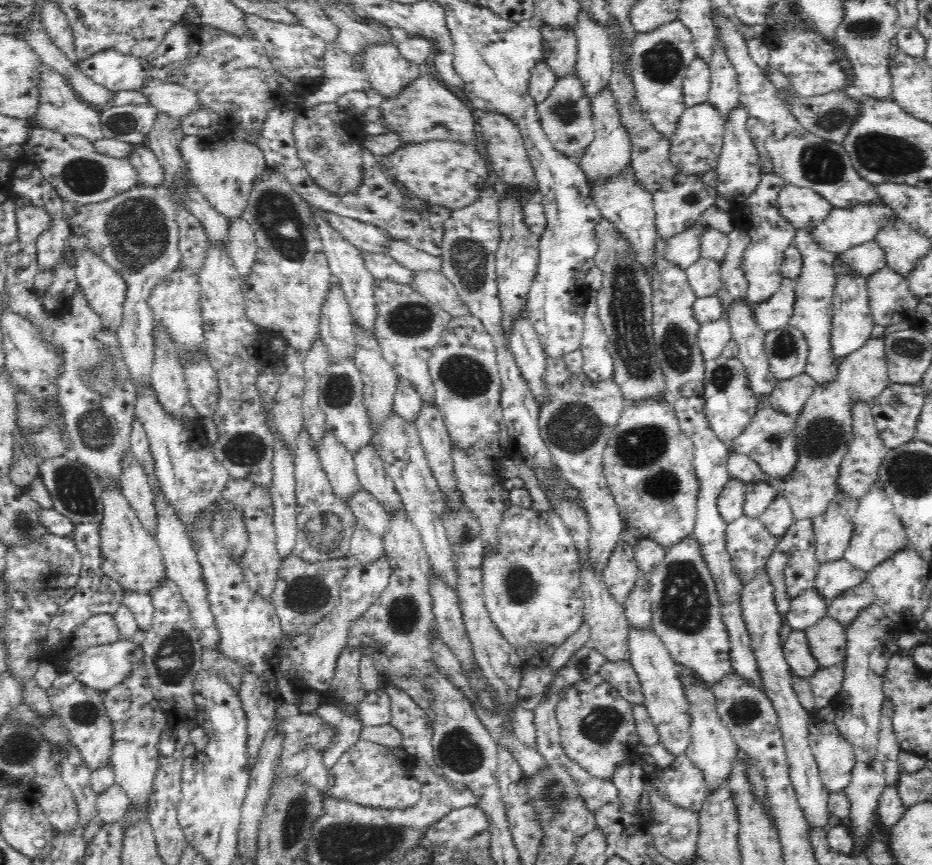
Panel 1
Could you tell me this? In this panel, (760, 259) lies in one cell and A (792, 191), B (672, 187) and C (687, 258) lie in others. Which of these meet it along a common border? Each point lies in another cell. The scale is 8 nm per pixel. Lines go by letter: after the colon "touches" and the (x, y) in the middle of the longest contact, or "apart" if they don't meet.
A: touches (779, 209)
B: apart
C: apart

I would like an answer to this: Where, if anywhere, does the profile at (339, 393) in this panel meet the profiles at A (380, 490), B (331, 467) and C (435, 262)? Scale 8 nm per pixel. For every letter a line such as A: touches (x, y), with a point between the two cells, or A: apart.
A: touches (360, 447)
B: touches (340, 442)
C: apart

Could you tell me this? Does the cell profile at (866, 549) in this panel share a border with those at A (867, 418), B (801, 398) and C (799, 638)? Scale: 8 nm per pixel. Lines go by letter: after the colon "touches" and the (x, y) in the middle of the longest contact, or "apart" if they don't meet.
A: touches (868, 490)
B: apart
C: apart

